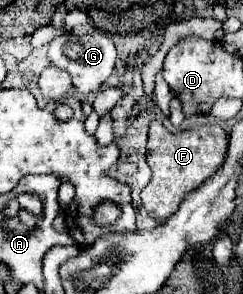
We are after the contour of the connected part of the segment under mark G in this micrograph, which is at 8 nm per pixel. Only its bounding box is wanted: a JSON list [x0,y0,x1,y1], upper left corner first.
[48,32,116,94]

